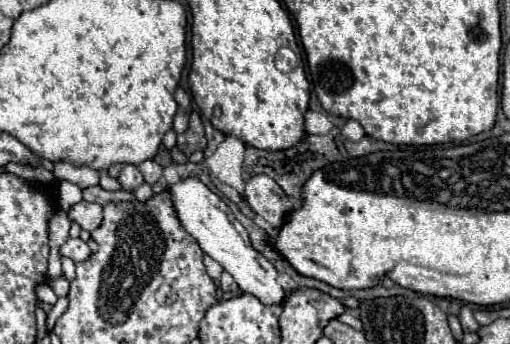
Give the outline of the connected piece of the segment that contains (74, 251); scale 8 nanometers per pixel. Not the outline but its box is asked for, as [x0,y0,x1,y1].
[59,238,91,262]

